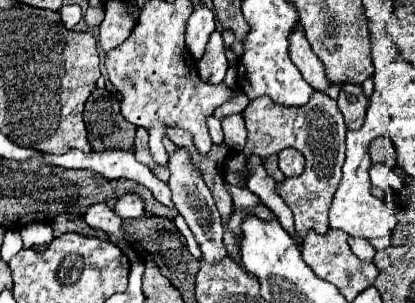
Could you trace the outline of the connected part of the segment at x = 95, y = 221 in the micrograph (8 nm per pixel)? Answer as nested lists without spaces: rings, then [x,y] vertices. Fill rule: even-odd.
[[[93,204],[89,206],[89,210],[85,212],[85,222],[91,228],[103,230],[107,234],[113,234],[117,238],[121,238],[121,242],[127,242],[125,238],[125,228],[123,228],[123,220],[115,216],[115,212],[107,206],[107,204]]]

